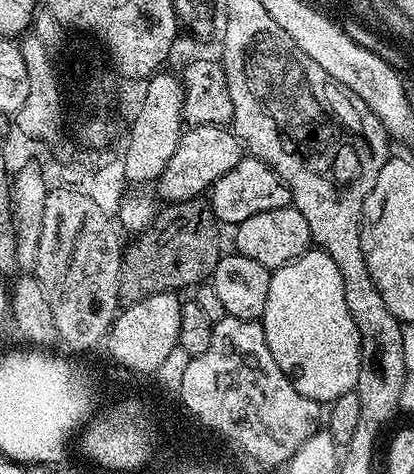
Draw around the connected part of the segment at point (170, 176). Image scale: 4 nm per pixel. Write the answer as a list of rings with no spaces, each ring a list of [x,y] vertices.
[[[194,126],[186,129],[181,135],[181,143],[177,145],[177,151],[171,156],[168,166],[163,168],[159,179],[161,185],[161,194],[165,197],[166,203],[182,202],[188,198],[196,198],[204,195],[219,180],[219,176],[227,176],[235,164],[243,157],[243,143],[232,129],[220,126]]]

